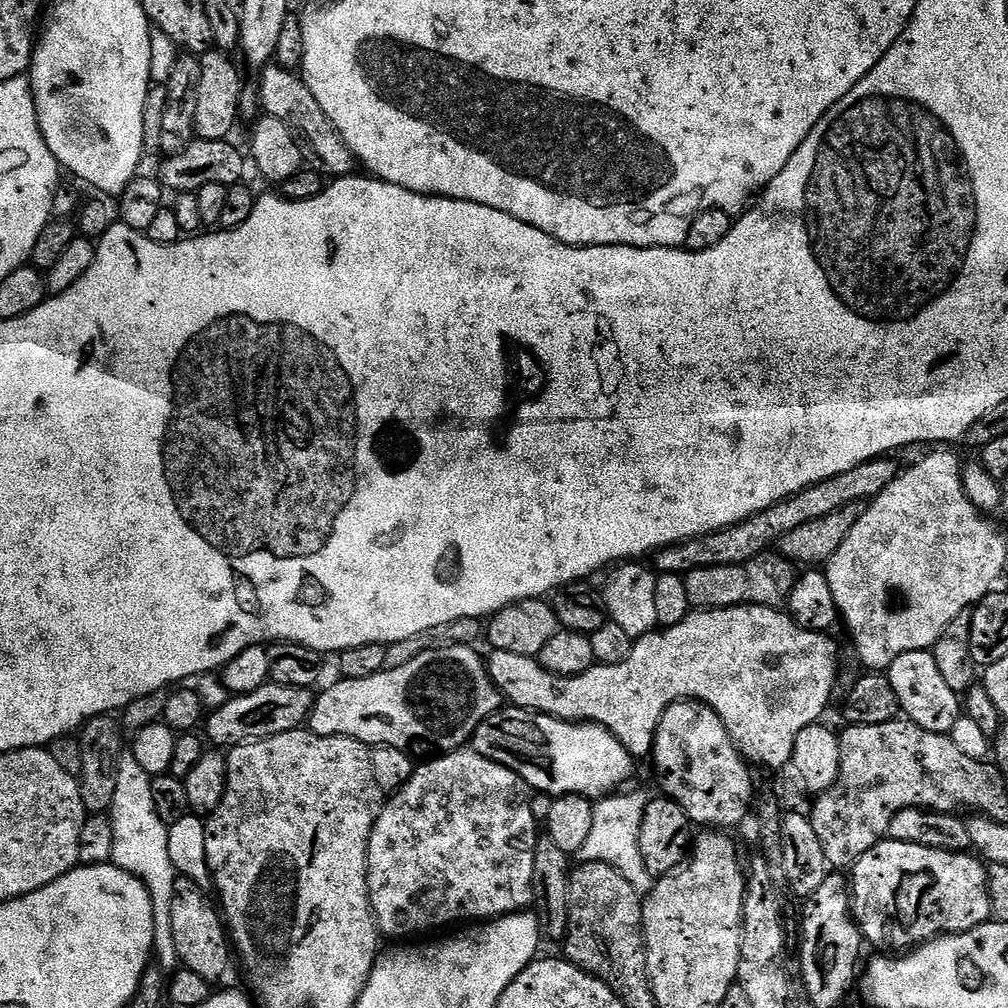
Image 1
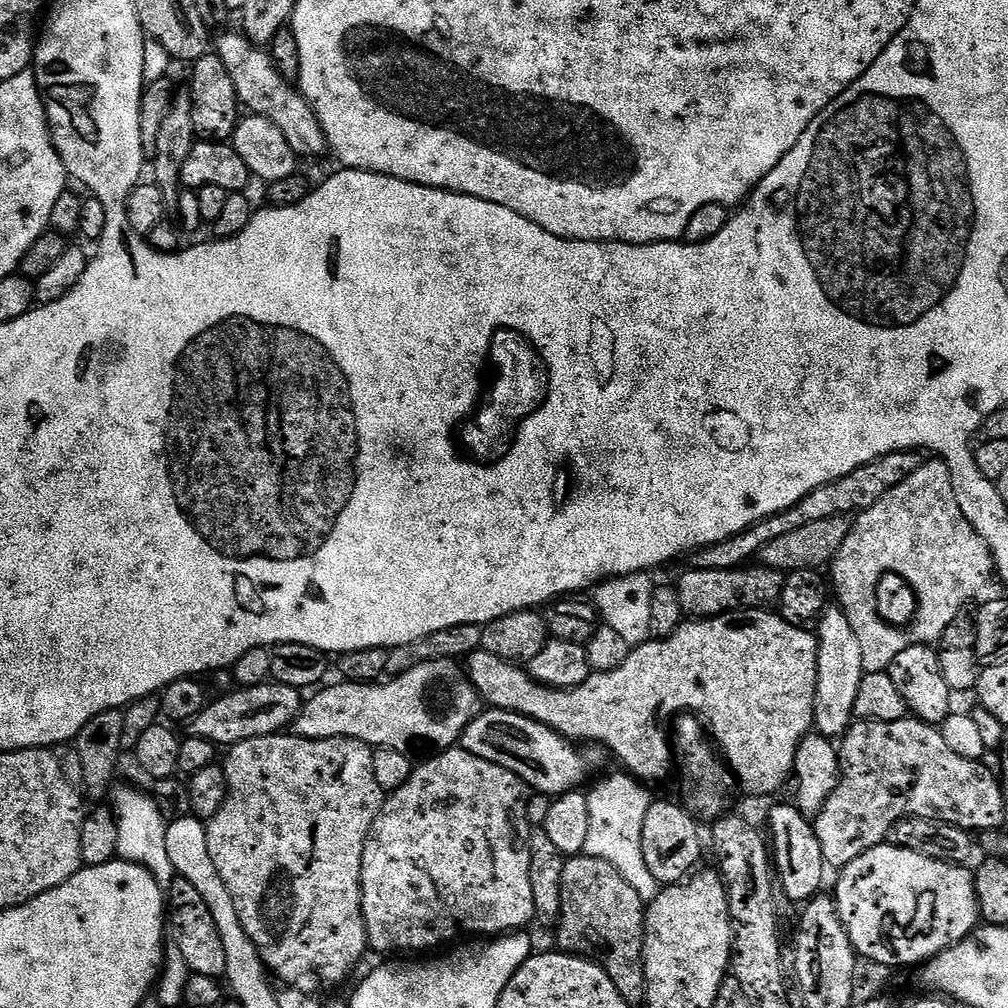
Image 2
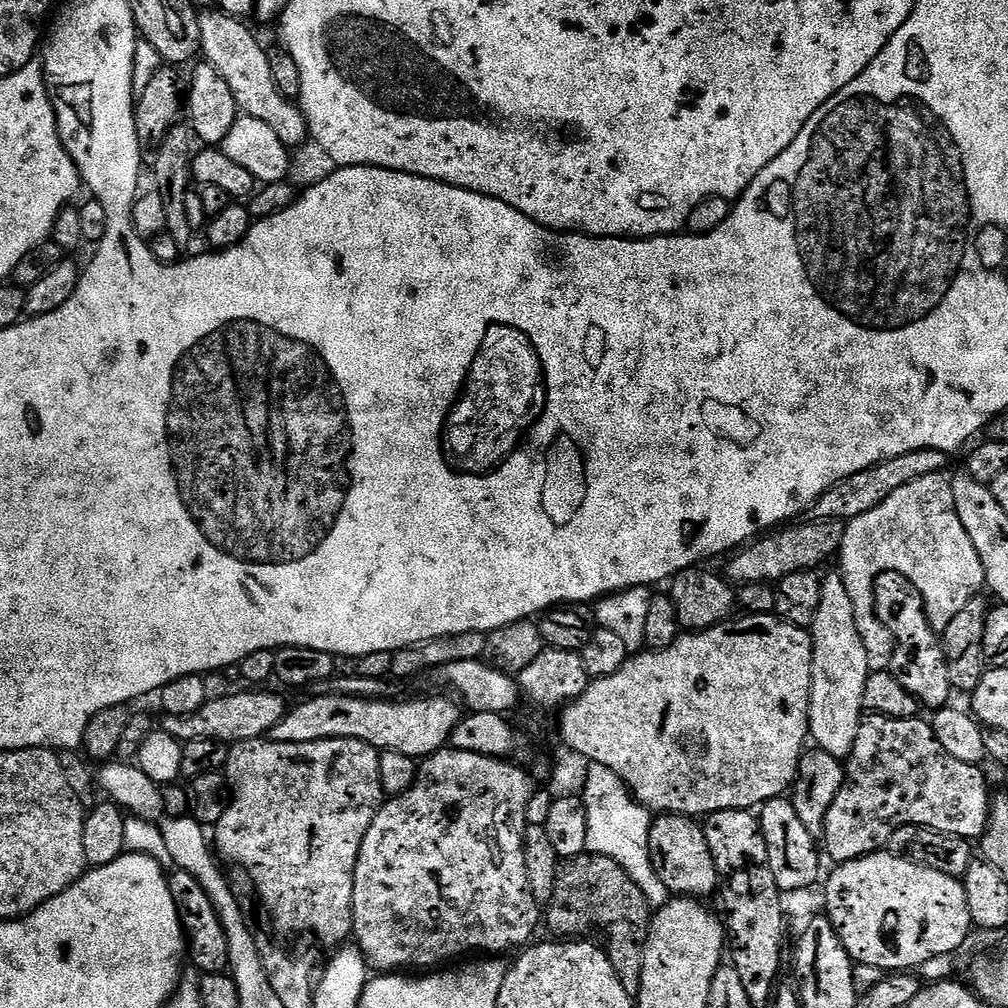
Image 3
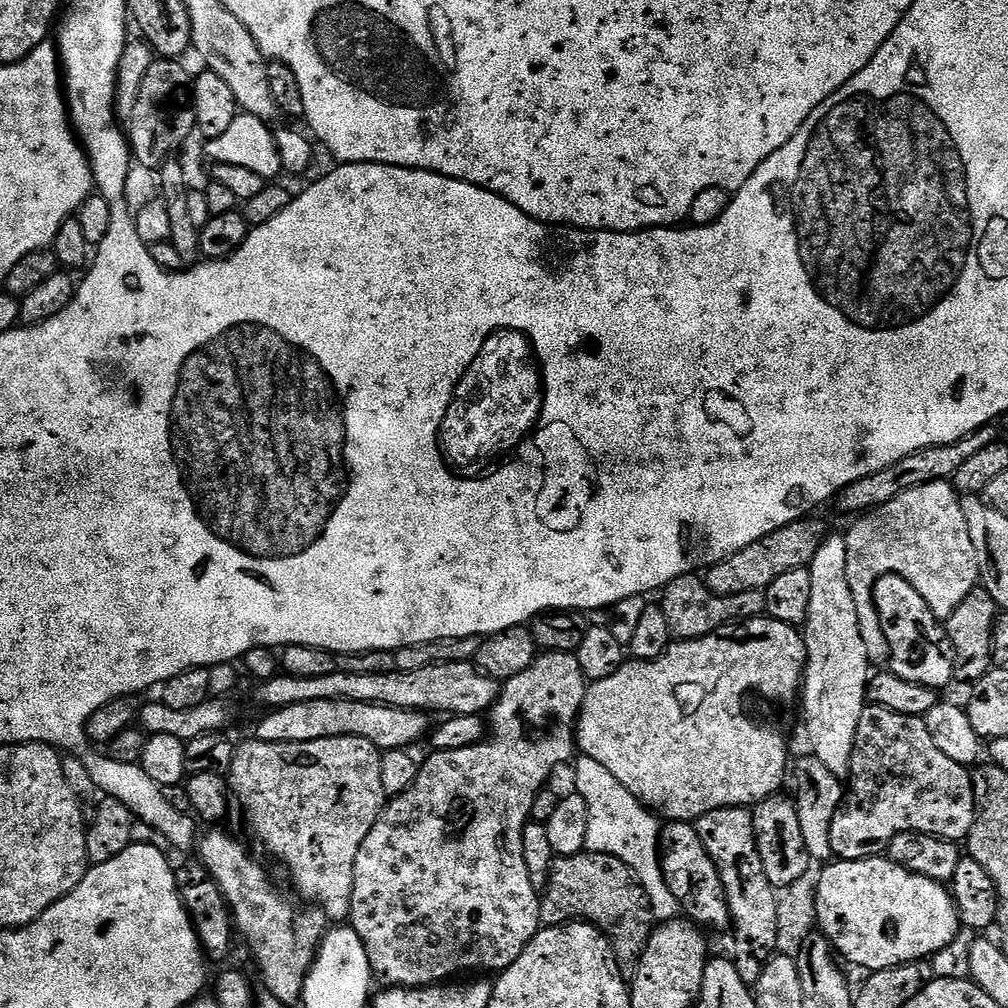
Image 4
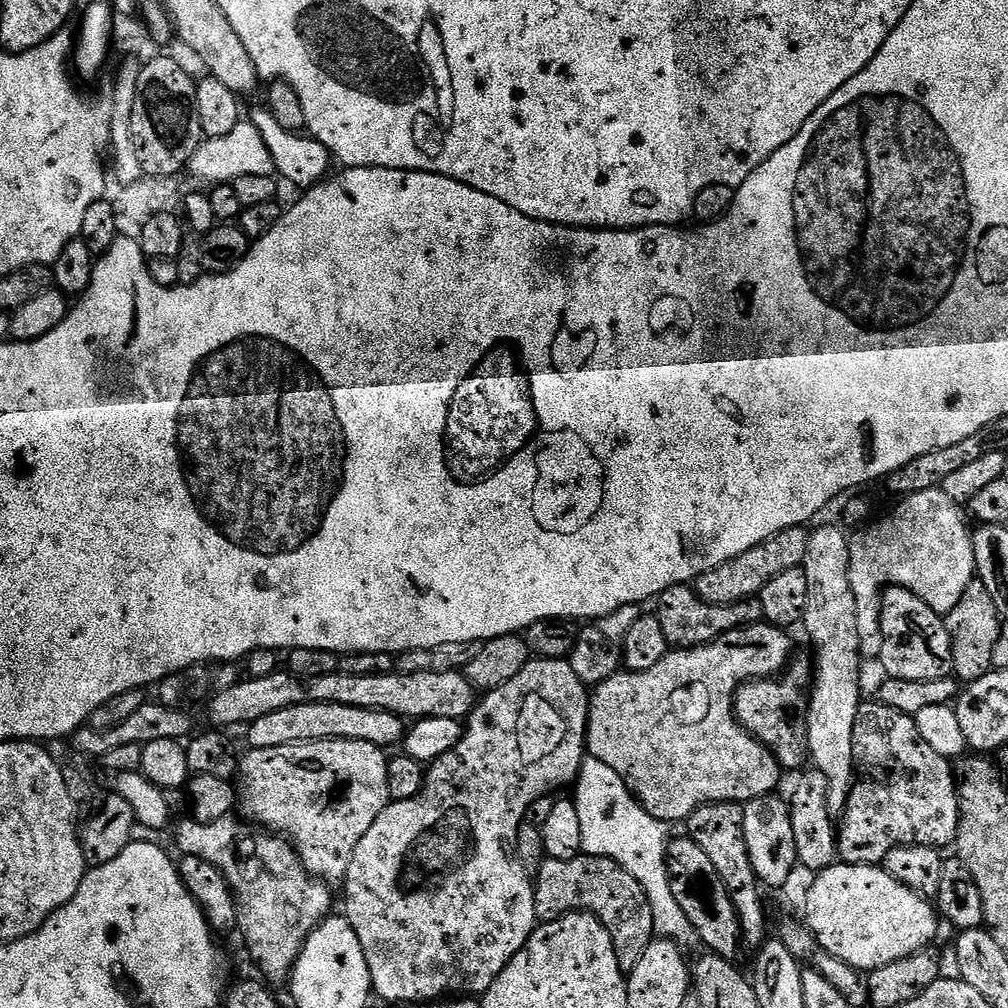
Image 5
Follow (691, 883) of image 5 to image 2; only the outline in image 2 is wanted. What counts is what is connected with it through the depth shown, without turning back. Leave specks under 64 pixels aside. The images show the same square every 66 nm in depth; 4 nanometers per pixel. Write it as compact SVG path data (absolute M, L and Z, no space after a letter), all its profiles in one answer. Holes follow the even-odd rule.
M653 799L650 810L646 810L646 822L642 824L642 858L646 858L646 867L661 886L679 884L701 867L706 840L700 837L700 828L701 821L683 803Z

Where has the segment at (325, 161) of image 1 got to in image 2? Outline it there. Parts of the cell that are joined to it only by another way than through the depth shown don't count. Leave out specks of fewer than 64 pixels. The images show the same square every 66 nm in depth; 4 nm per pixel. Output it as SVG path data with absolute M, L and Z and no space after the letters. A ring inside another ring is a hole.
M221 31L217 35L221 35L217 40L215 37L214 52L215 55L222 58L222 63L226 65L241 105L251 115L261 116L274 122L274 126L278 126L278 130L282 130L286 142L290 142L290 150L294 150L297 158L320 156L326 152L322 126L318 122L310 102L299 87L293 86L282 78L282 74L274 66L271 55L261 45L250 43L243 31L228 31Z

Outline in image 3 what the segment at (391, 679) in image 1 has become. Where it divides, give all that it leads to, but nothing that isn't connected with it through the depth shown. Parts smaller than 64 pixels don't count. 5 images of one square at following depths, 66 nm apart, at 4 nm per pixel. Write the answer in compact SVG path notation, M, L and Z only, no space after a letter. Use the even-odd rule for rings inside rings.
M448 694L420 696L417 700L327 695L316 696L297 708L289 707L282 722L272 728L271 739L278 742L361 740L385 752L427 758L449 743L452 731L462 717L461 705Z

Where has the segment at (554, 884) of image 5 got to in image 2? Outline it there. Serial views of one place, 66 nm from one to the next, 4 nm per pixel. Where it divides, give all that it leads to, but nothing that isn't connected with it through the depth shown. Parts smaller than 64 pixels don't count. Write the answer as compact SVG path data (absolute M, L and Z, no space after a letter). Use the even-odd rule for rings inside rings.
M583 854L569 856L562 870L562 910L554 925L555 947L595 958L629 1006L643 1005L645 911L646 902L638 890L610 862Z

